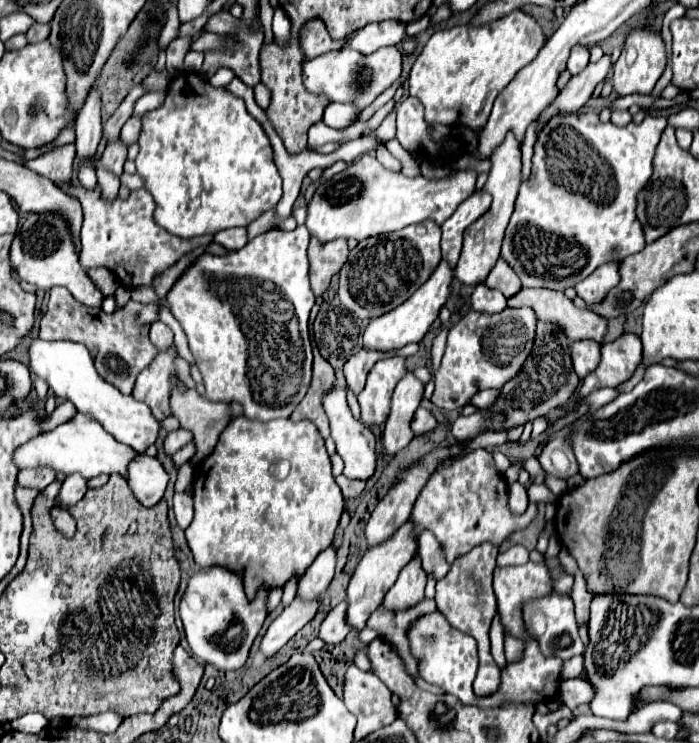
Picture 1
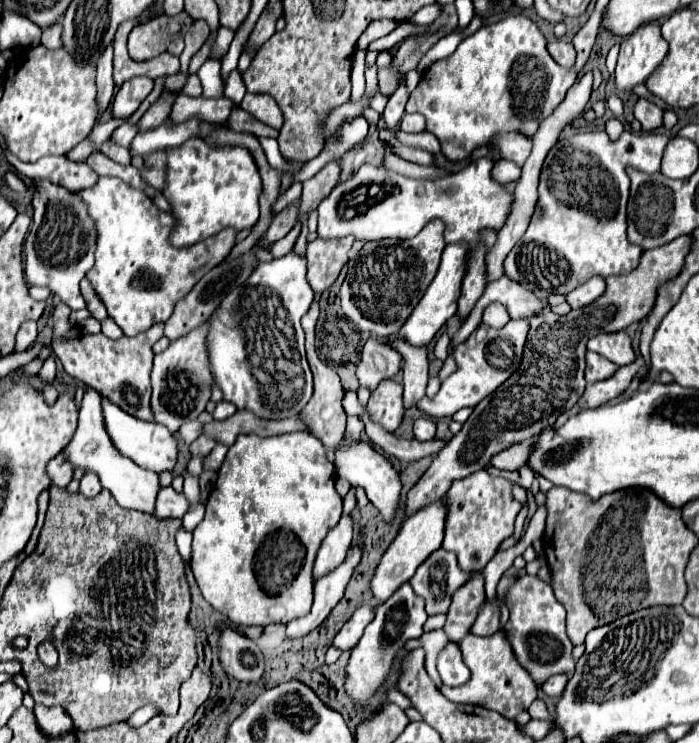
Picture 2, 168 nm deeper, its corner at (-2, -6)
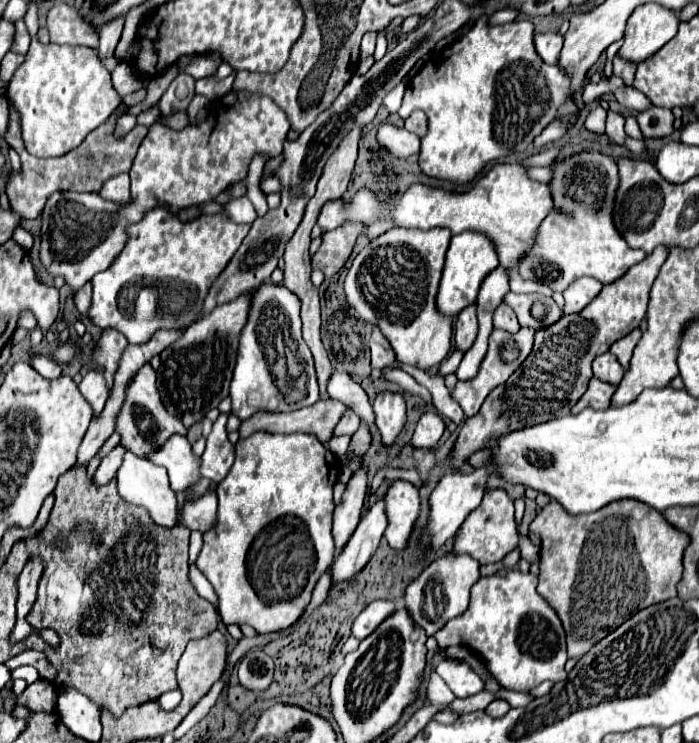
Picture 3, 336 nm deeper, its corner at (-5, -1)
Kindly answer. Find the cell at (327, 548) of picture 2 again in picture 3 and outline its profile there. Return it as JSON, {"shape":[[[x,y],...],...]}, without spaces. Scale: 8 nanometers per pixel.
{"shape":[[[360,468],[348,482],[346,492],[342,496],[342,502],[334,510],[334,526],[332,526],[332,536],[336,544],[336,552],[340,552],[350,536],[354,534],[358,522],[360,522],[360,512],[362,504],[366,498],[368,482],[366,482],[366,470]]]}

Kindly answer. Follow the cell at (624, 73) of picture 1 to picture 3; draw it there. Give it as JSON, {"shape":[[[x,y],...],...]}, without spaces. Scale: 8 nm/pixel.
{"shape":[[[644,4],[634,10],[628,18],[624,44],[620,48],[620,58],[628,62],[642,62],[654,56],[666,42],[674,38],[678,30],[678,16],[660,4]]]}

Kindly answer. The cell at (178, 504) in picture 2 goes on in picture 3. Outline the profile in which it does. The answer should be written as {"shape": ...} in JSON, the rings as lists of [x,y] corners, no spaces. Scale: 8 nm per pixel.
{"shape":[[[208,490],[190,502],[186,500],[184,506],[178,508],[178,522],[188,526],[190,530],[206,532],[216,520],[216,508],[218,508],[216,492]]]}

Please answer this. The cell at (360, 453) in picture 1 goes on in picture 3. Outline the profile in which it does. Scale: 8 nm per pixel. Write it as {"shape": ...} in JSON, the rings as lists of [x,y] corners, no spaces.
{"shape":[[[392,480],[386,488],[384,504],[388,516],[388,528],[384,536],[394,550],[400,550],[406,546],[412,526],[418,518],[420,510],[418,490],[414,488],[414,484],[406,480]]]}

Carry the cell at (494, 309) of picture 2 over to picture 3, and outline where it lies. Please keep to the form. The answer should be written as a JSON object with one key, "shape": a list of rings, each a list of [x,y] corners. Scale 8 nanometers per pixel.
{"shape":[[[504,302],[494,310],[494,328],[502,328],[506,332],[514,332],[520,328],[514,310],[510,306],[506,306]]]}

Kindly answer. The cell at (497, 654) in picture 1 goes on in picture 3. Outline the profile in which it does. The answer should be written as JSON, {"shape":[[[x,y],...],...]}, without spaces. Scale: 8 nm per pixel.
{"shape":[[[444,552],[440,558],[436,558],[432,564],[428,564],[422,574],[406,588],[406,608],[412,616],[412,620],[426,630],[428,636],[434,634],[434,630],[440,630],[450,618],[462,614],[470,602],[470,588],[472,584],[482,578],[480,564],[468,556],[468,554],[456,554],[456,552]]]}

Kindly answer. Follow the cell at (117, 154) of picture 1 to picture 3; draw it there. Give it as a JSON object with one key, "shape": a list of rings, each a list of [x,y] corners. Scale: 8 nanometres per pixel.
{"shape":[[[152,106],[150,110],[144,110],[144,112],[140,112],[140,114],[136,116],[136,124],[140,124],[140,126],[152,126],[154,120],[158,118],[158,114],[160,114],[158,106]]]}

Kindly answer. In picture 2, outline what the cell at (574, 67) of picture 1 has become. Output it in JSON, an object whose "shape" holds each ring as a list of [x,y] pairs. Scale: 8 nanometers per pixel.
{"shape":[[[553,41],[553,43],[549,43],[547,45],[547,51],[549,51],[549,55],[561,65],[561,67],[573,67],[575,65],[575,49],[573,49],[573,45],[571,43],[567,43],[567,41]]]}

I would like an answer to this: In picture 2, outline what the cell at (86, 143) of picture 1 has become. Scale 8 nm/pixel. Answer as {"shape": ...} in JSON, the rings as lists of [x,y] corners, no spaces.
{"shape":[[[107,47],[97,61],[97,103],[99,109],[105,111],[113,97],[113,47]]]}

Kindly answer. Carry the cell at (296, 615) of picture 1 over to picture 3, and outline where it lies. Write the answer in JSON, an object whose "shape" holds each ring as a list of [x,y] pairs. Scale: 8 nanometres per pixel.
{"shape":[[[378,500],[368,510],[368,514],[360,520],[360,524],[354,530],[350,542],[334,558],[334,562],[330,566],[332,584],[350,580],[352,576],[356,576],[366,566],[366,562],[372,558],[374,550],[378,548],[378,542],[380,542],[384,530],[386,530],[384,502]]]}

